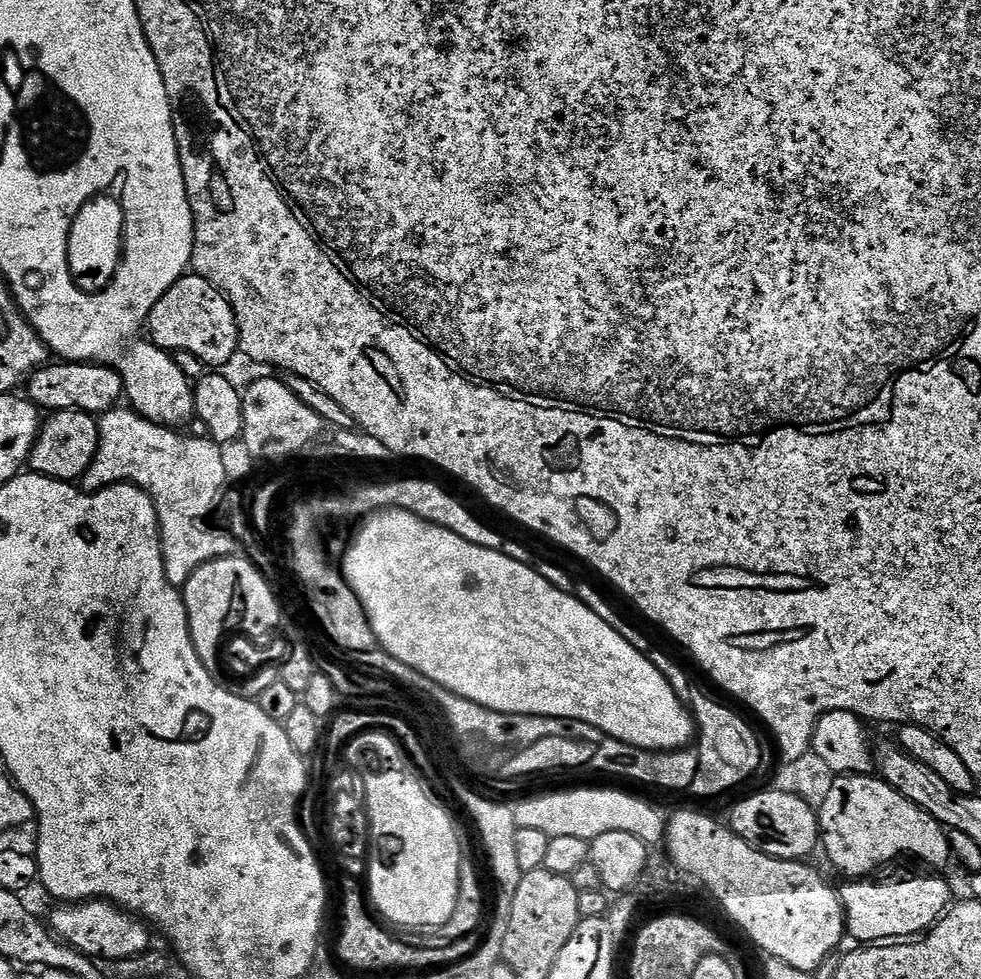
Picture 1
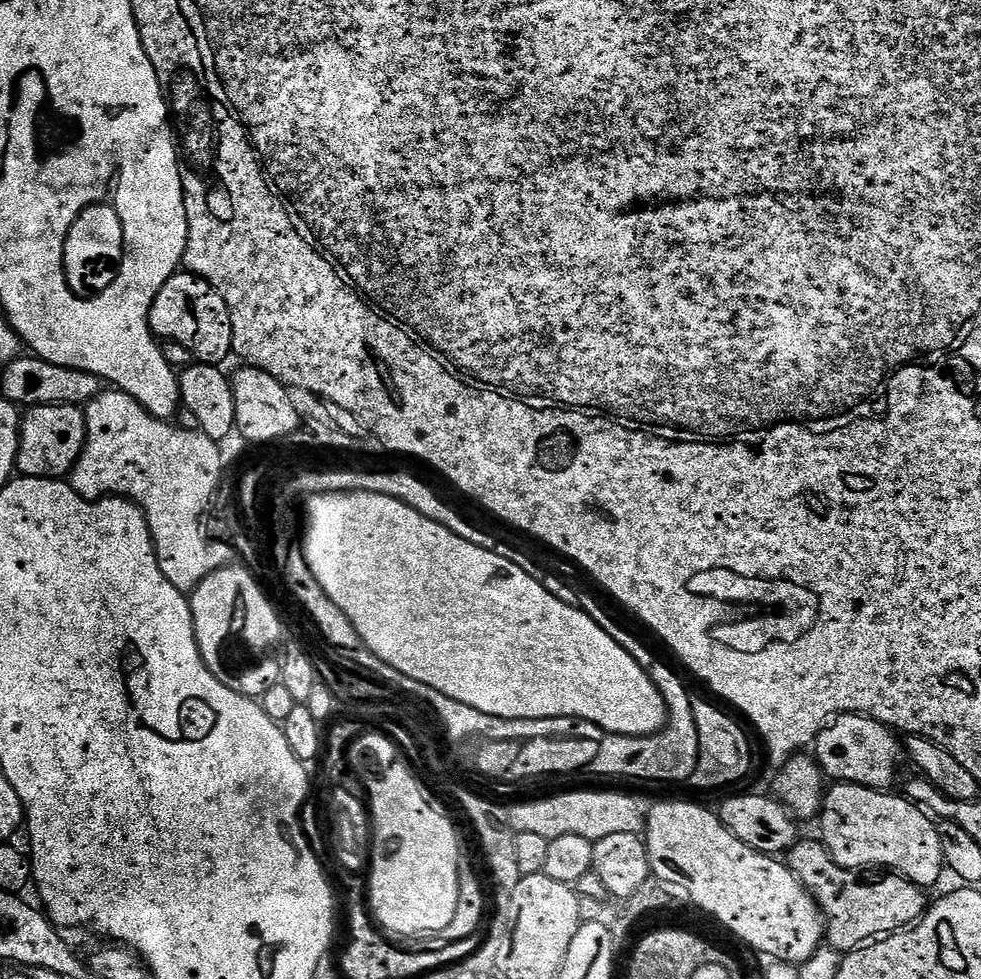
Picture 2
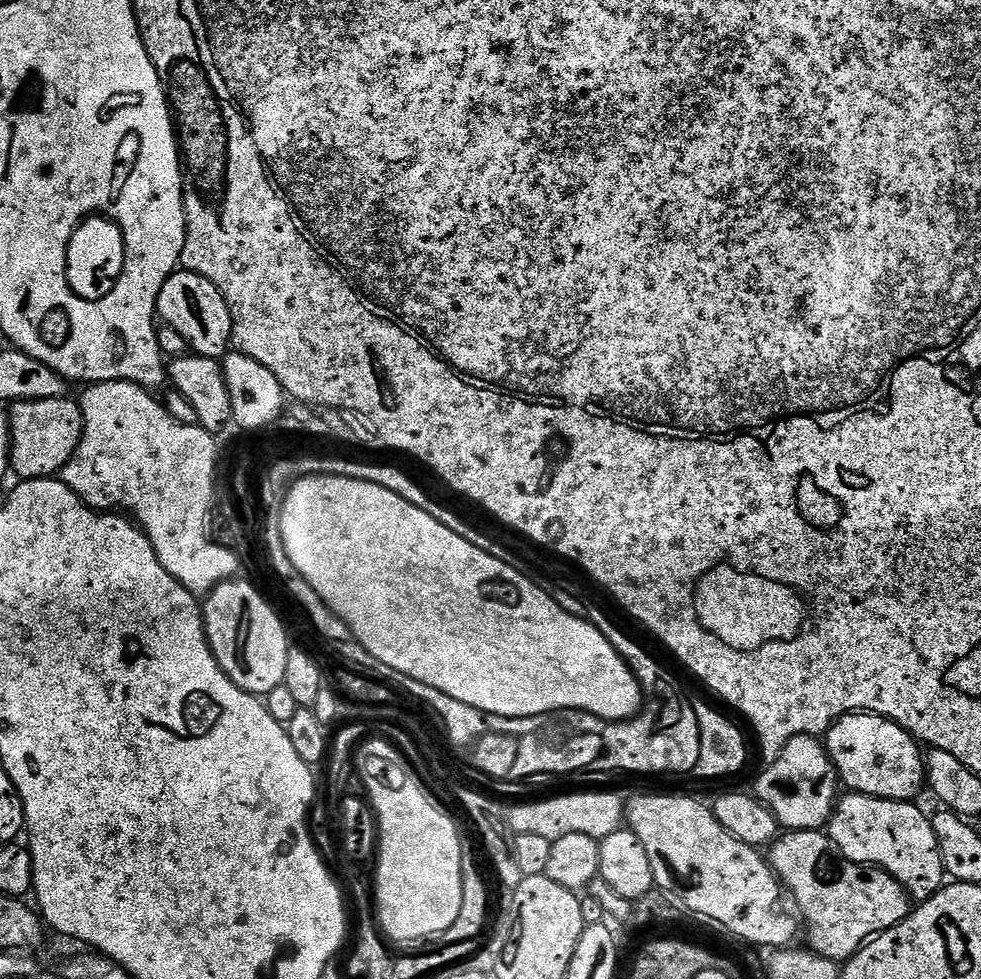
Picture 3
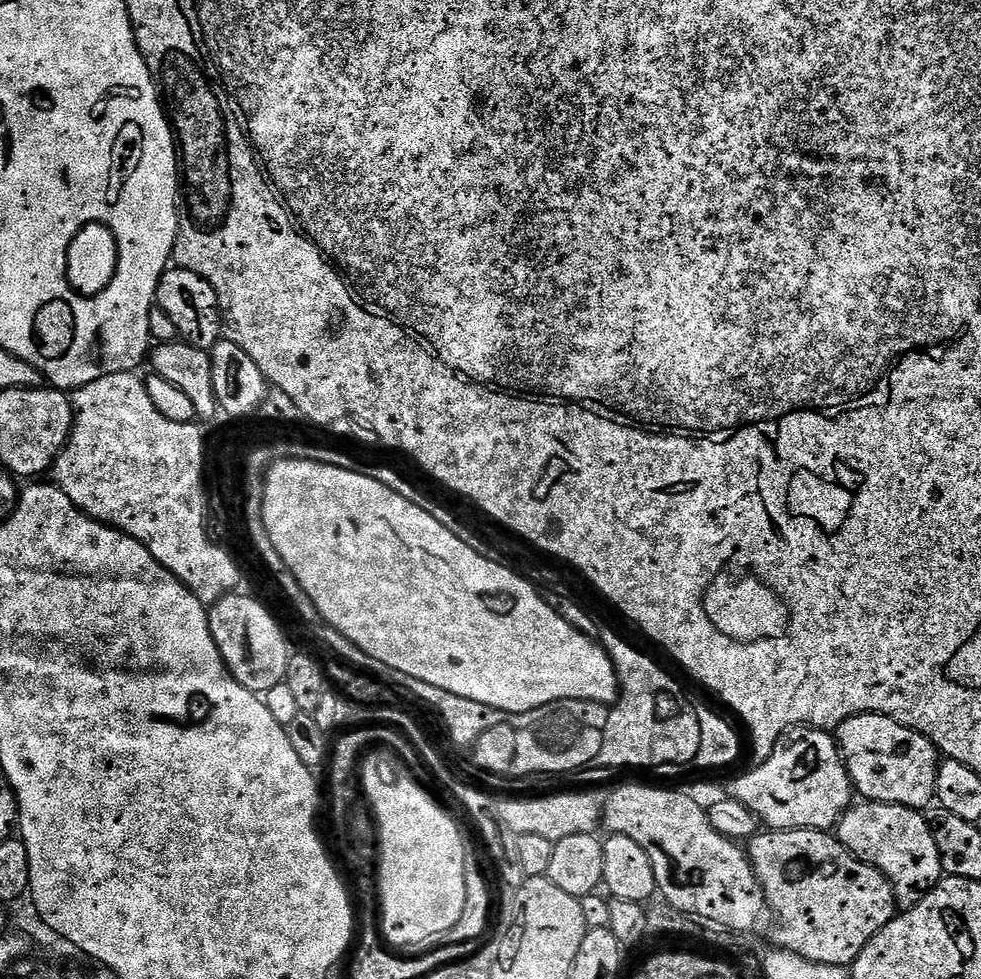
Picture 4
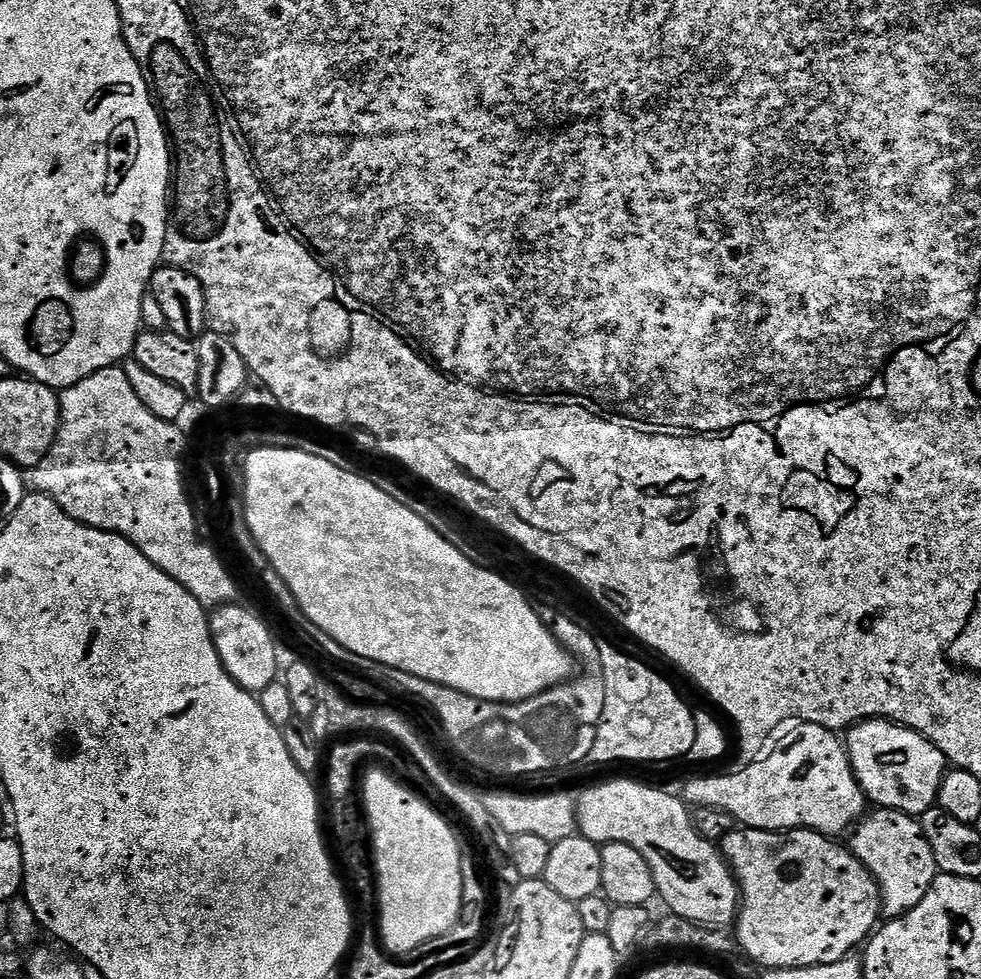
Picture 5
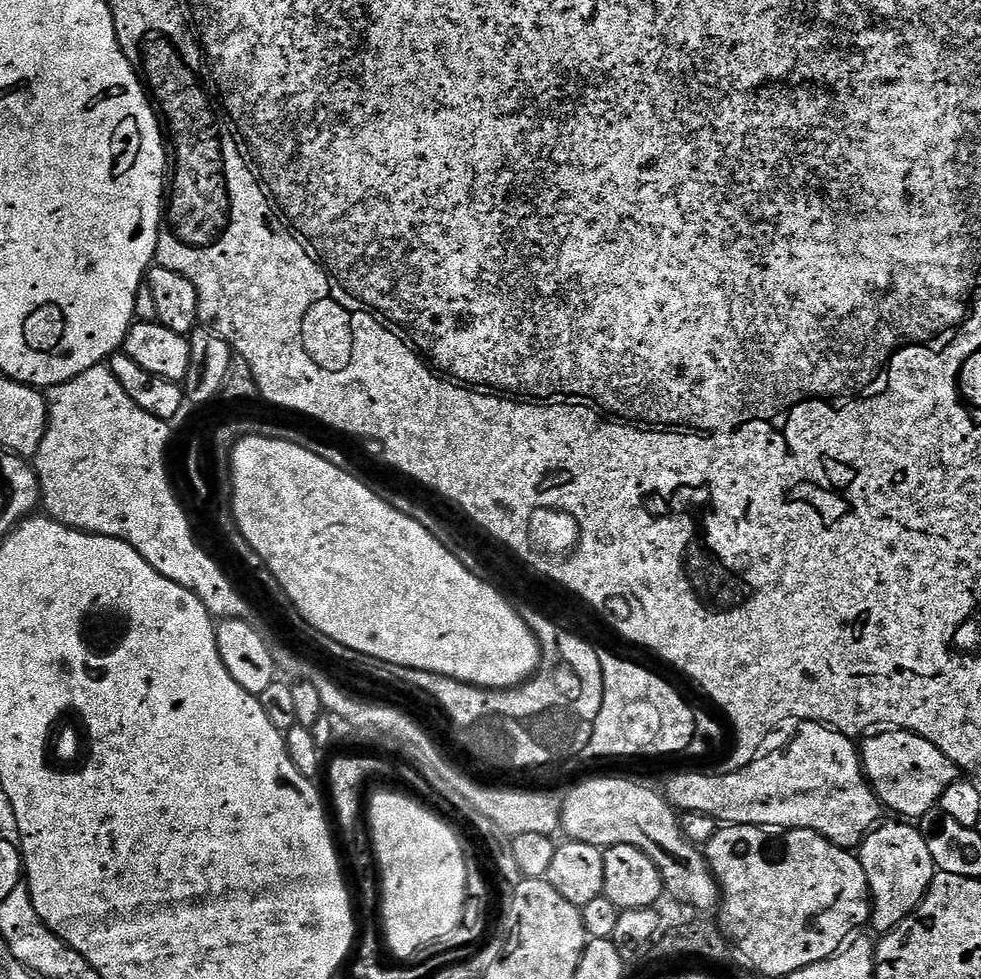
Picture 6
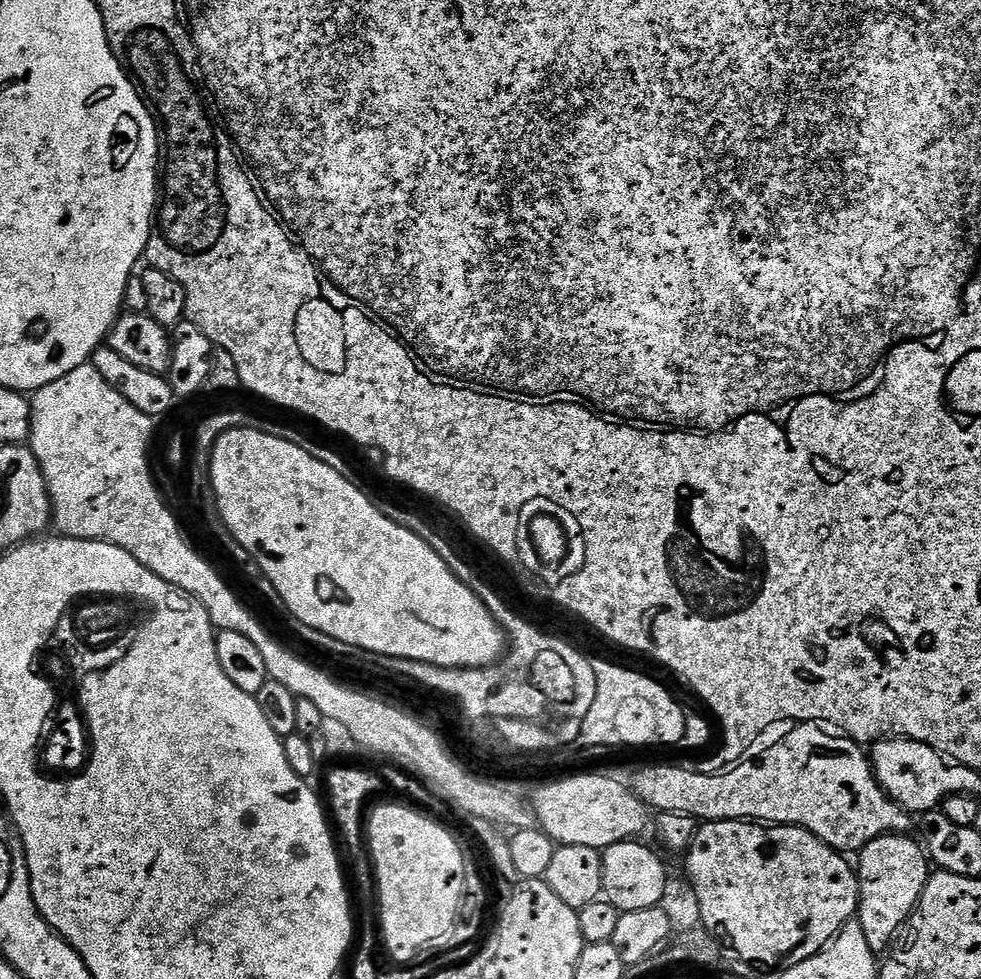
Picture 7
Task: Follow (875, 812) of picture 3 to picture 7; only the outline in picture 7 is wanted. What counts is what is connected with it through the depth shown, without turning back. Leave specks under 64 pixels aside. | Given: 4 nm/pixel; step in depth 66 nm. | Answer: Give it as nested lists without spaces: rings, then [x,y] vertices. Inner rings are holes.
[[[908,834],[879,836],[858,853],[860,877],[860,906],[858,919],[866,932],[866,939],[876,954],[887,953],[900,927],[909,923],[920,903],[920,895],[928,885],[930,857],[923,843],[915,844]]]

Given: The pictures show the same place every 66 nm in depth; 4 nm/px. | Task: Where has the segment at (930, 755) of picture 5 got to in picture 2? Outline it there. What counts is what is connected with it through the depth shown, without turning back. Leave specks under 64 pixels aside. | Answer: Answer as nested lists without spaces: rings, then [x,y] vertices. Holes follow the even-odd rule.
[[[845,712],[835,717],[816,737],[814,759],[825,777],[833,781],[888,790],[896,780],[900,756],[902,760],[902,740],[899,738],[901,739],[889,725],[883,724],[880,720],[873,720],[872,717],[863,714]]]

